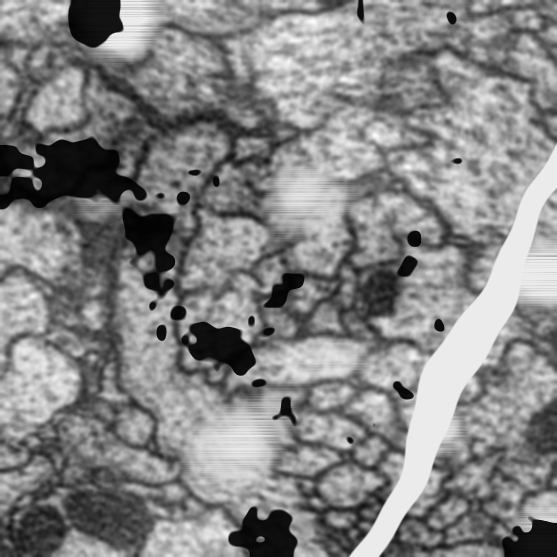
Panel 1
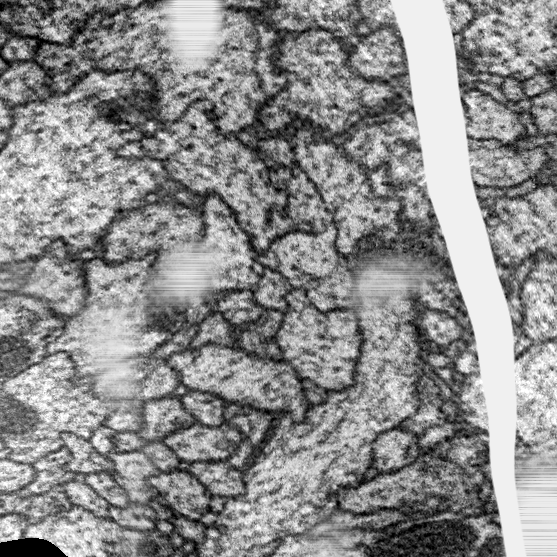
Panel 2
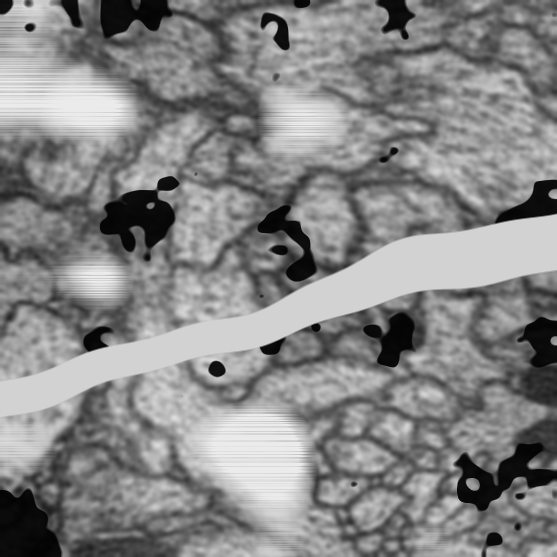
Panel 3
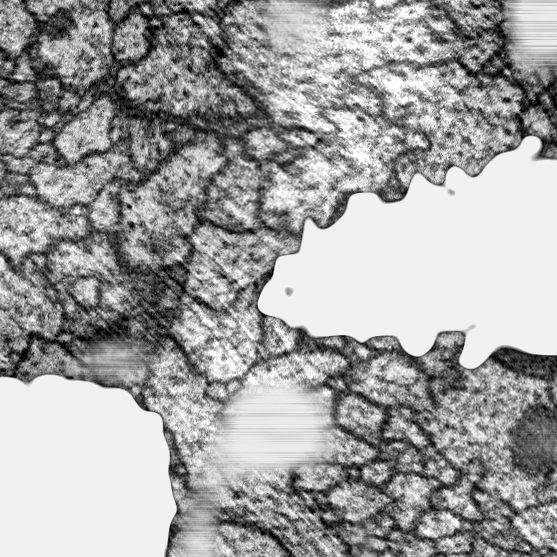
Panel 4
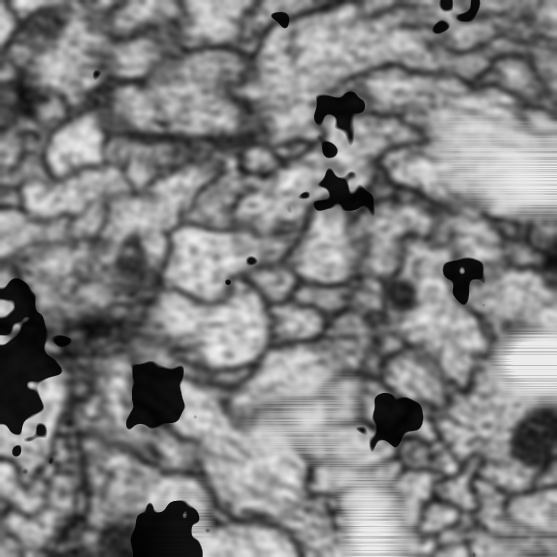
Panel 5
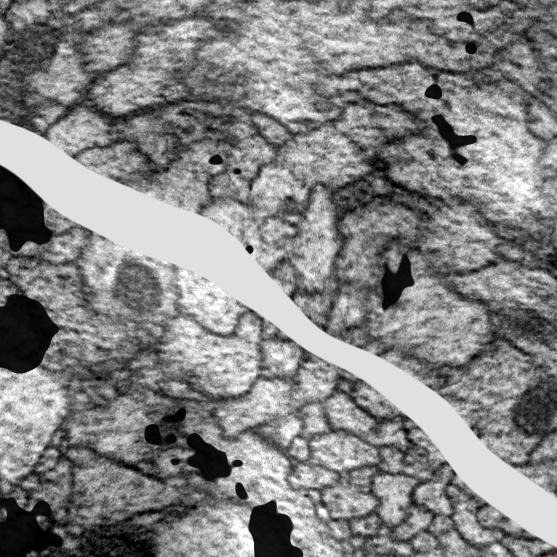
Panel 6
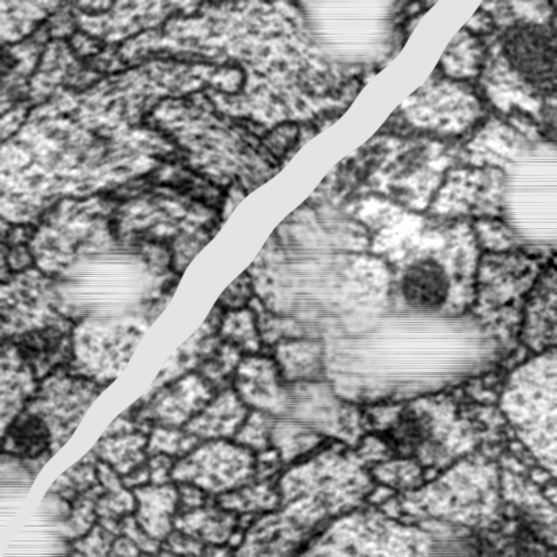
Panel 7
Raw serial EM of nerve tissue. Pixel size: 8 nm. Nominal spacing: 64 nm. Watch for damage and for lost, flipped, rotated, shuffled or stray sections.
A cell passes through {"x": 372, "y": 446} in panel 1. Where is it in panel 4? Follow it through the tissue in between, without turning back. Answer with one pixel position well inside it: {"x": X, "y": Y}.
{"x": 375, "y": 474}

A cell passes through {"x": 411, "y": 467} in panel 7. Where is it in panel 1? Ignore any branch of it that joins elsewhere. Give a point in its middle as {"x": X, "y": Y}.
{"x": 133, "y": 426}

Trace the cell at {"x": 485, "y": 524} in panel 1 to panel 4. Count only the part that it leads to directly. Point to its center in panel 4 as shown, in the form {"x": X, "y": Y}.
{"x": 463, "y": 543}

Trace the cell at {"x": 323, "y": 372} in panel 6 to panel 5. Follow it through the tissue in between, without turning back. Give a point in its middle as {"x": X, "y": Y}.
{"x": 350, "y": 325}

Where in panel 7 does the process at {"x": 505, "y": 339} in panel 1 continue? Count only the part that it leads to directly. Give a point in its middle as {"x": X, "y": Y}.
{"x": 148, "y": 310}

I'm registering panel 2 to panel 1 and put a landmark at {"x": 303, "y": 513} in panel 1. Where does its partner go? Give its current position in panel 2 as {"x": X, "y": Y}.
{"x": 219, "y": 532}

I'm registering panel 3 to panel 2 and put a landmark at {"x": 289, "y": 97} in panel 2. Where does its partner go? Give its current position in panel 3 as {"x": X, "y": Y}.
{"x": 218, "y": 81}

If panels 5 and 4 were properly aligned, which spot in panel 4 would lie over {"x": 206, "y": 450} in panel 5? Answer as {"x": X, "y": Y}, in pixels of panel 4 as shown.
{"x": 193, "y": 454}

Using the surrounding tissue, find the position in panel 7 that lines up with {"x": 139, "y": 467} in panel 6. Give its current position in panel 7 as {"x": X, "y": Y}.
{"x": 437, "y": 470}

